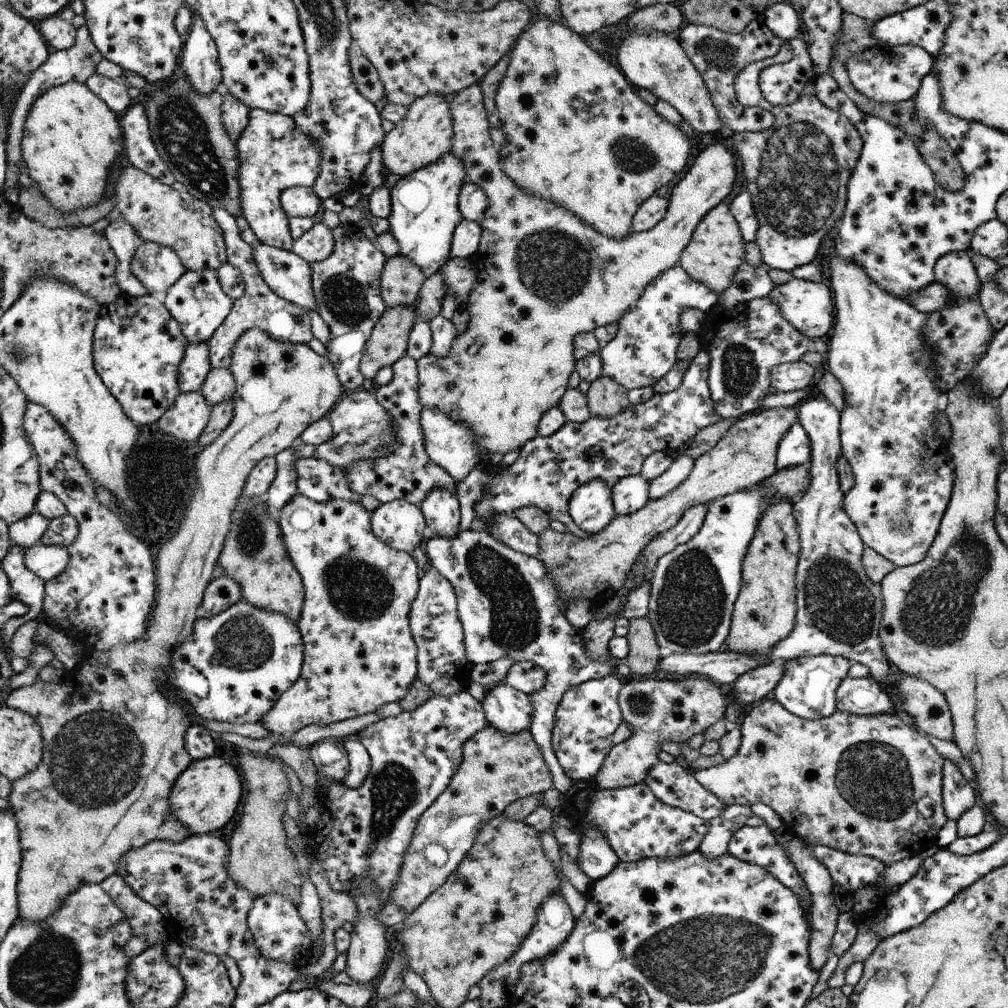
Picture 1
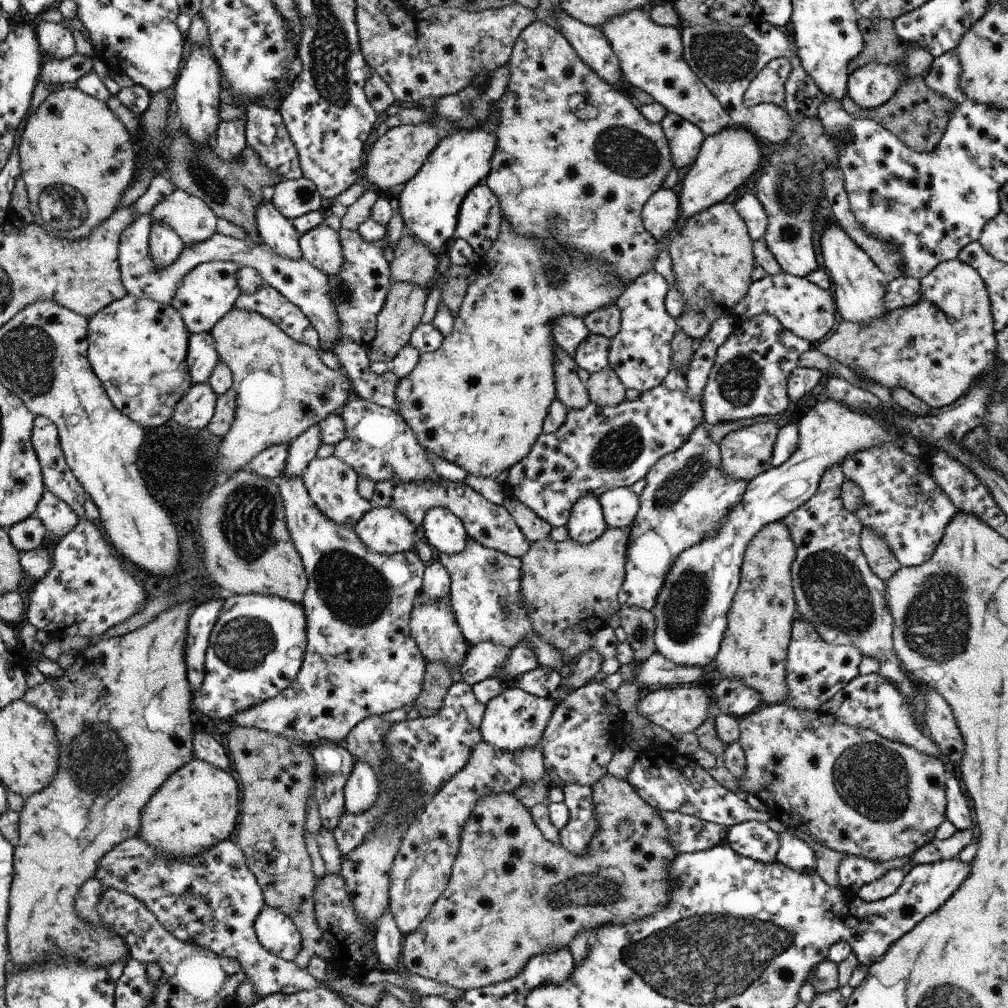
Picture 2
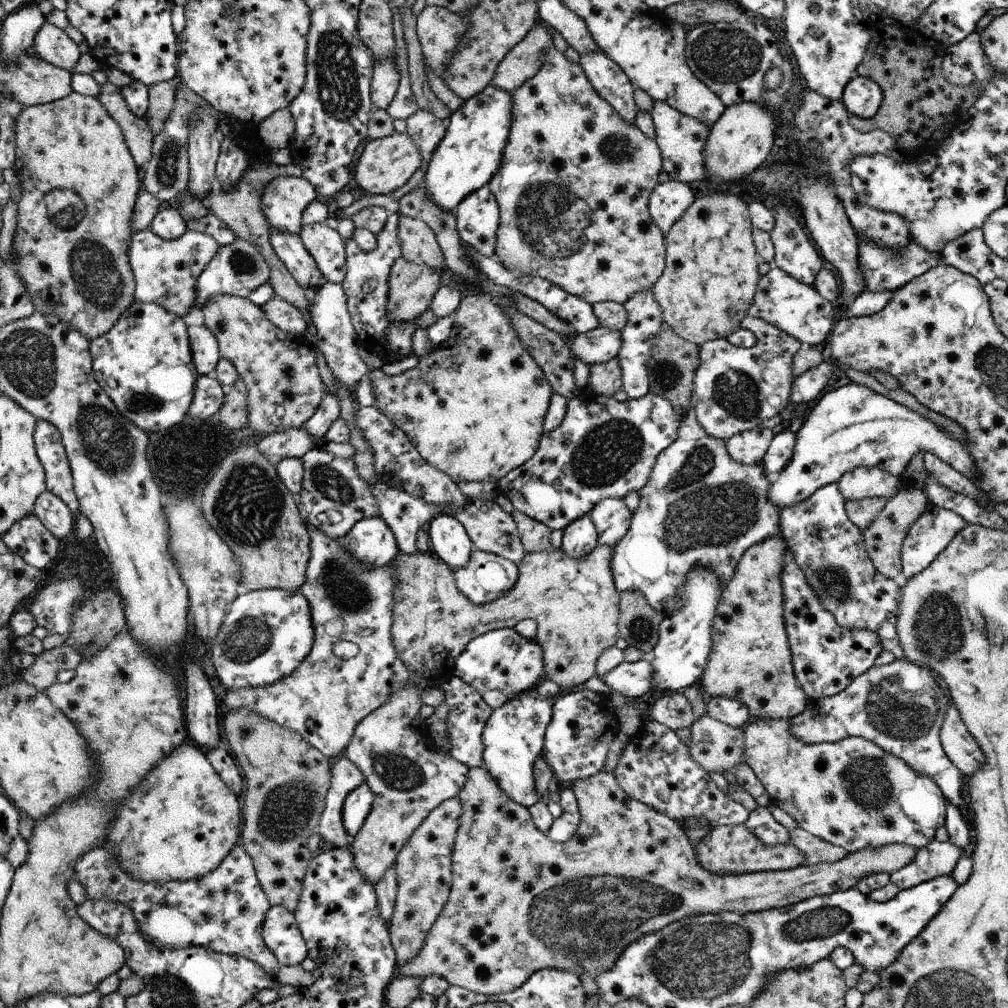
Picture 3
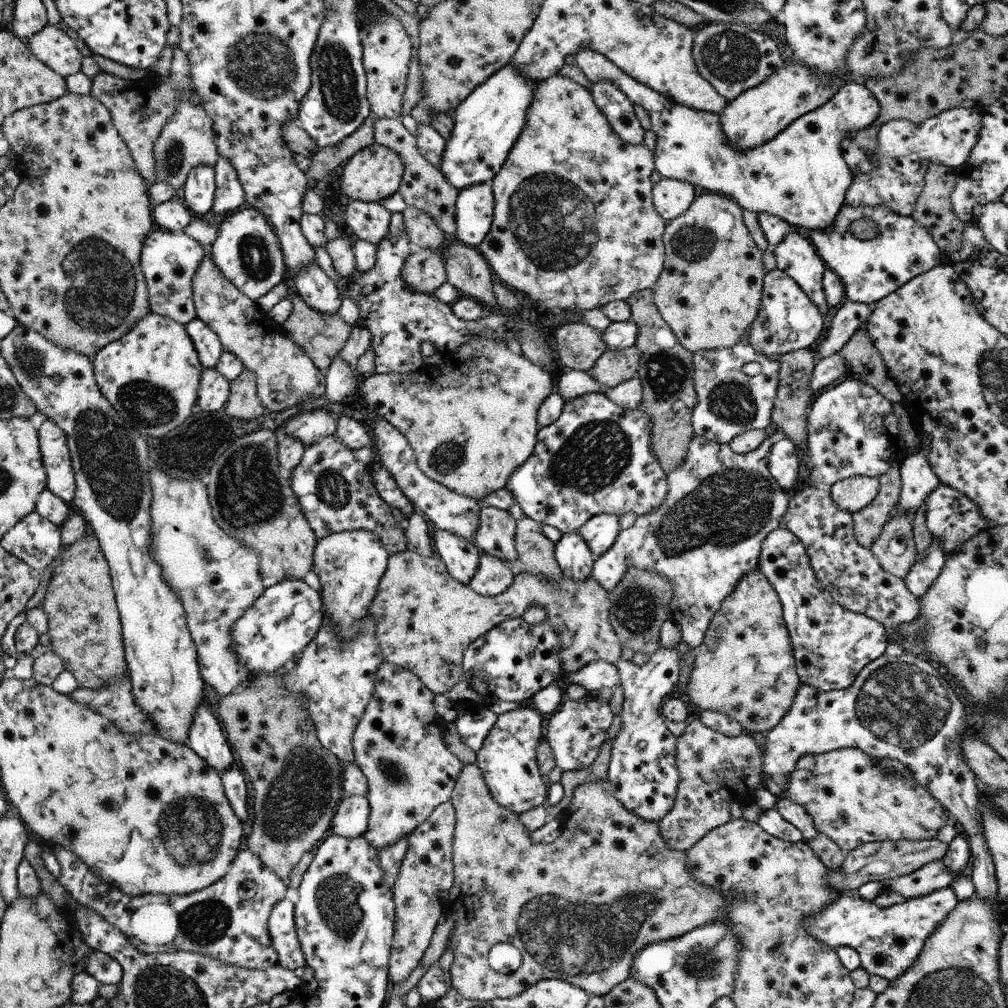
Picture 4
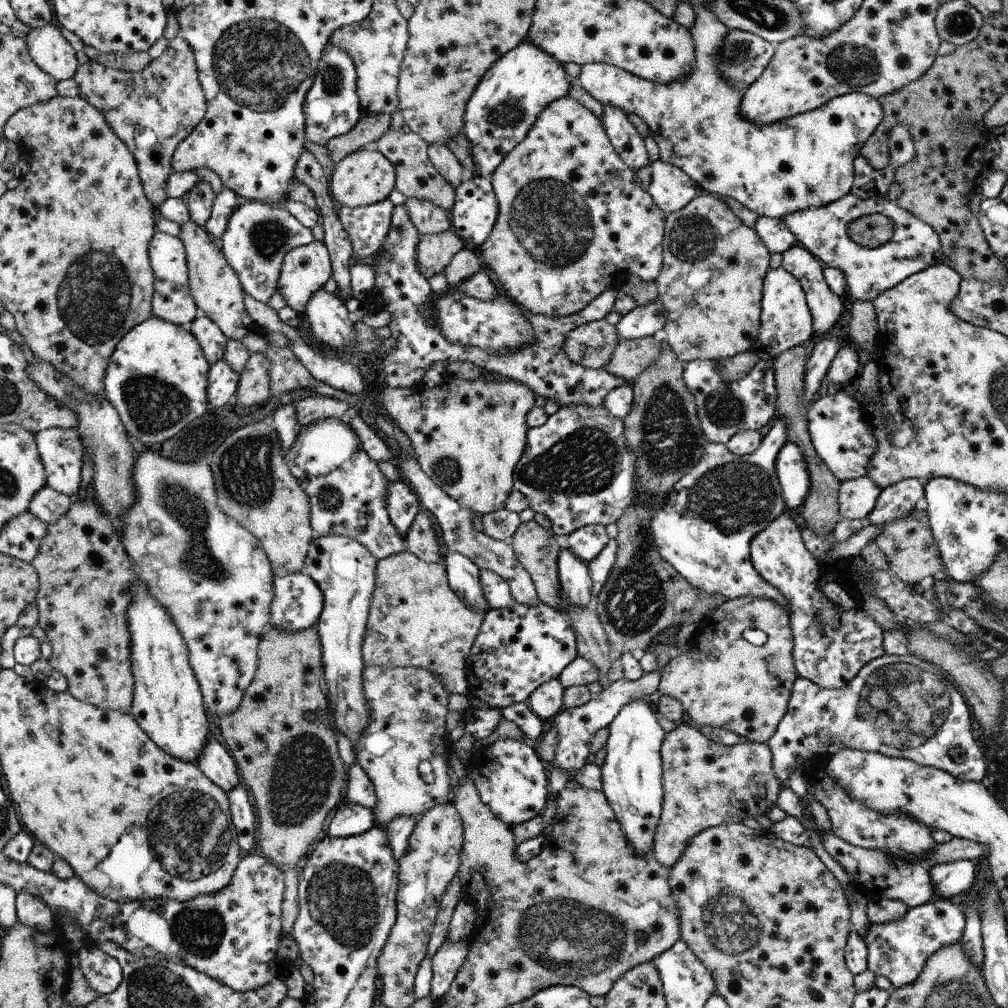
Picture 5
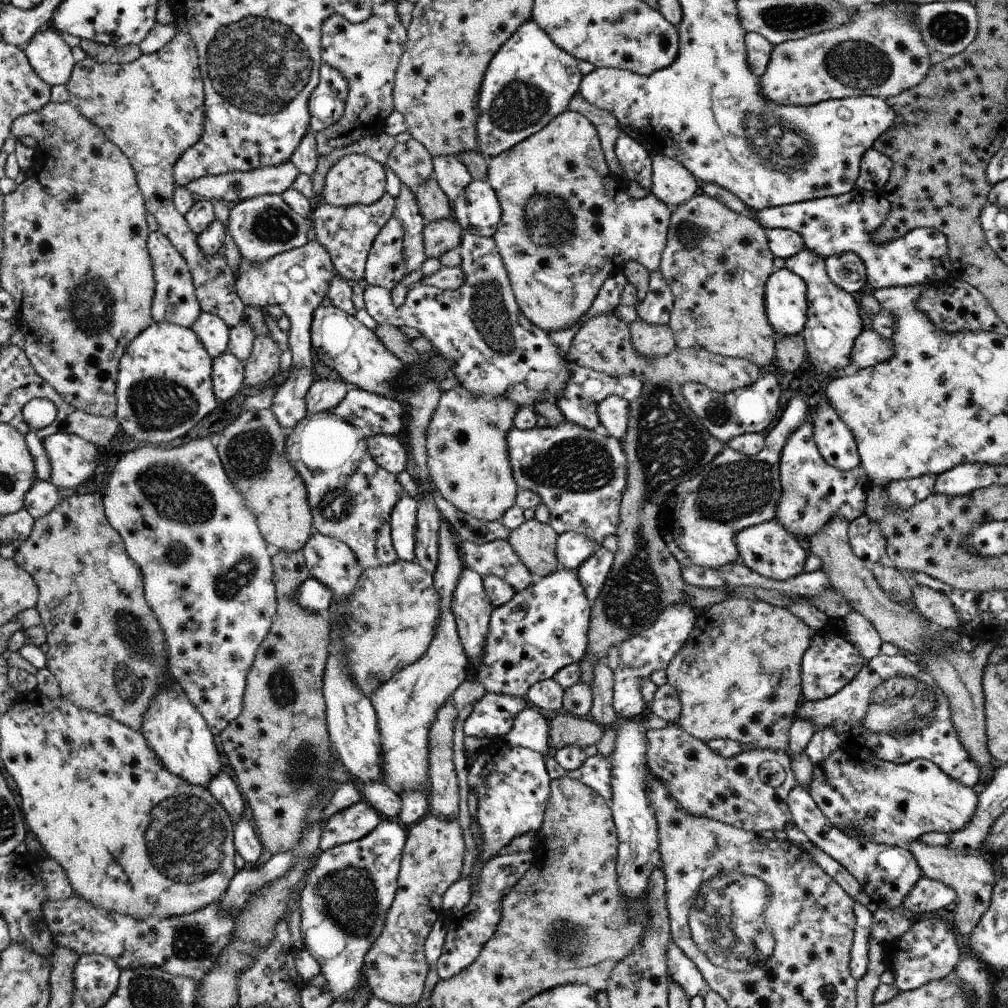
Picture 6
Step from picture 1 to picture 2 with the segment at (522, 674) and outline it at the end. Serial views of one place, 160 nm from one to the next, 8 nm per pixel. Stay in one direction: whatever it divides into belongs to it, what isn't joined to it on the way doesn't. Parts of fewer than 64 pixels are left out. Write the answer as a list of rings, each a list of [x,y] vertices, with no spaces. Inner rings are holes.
[[[538,665],[525,675],[511,681],[516,687],[539,697],[550,697],[556,692],[563,676],[556,670]]]

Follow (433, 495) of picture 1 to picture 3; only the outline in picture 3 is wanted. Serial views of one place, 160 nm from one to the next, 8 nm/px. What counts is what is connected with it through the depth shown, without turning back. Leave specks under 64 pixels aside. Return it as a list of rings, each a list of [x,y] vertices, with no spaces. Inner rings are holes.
[[[440,515],[435,517],[426,528],[432,554],[448,563],[453,571],[468,564],[475,550],[474,543],[463,523],[456,517]]]

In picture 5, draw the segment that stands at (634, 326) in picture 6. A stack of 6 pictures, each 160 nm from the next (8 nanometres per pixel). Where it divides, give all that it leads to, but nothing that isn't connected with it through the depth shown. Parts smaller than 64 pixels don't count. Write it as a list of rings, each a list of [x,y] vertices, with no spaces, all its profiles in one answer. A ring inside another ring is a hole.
[[[650,335],[637,339],[620,339],[610,362],[602,369],[621,376],[632,384],[644,369],[651,367],[661,355],[660,338]]]

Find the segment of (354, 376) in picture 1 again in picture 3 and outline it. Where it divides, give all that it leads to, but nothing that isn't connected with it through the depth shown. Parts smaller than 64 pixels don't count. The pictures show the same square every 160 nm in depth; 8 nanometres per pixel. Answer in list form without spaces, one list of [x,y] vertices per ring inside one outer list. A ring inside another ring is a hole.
[[[391,213],[384,228],[377,234],[377,247],[371,252],[364,252],[354,238],[345,244],[347,254],[347,273],[342,286],[347,298],[347,307],[357,336],[368,338],[378,356],[384,362],[394,362],[412,356],[412,334],[417,328],[430,328],[438,319],[430,308],[420,313],[414,321],[392,324],[387,316],[387,306],[390,304],[388,296],[388,276],[391,276],[391,266],[402,257],[399,241],[399,217]]]

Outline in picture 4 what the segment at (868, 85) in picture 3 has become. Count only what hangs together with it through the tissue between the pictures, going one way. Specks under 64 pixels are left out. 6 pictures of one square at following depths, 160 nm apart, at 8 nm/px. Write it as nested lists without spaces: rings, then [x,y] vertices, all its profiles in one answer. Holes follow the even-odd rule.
[[[582,49],[579,53],[575,54],[575,58],[577,65],[583,72],[583,75],[591,82],[591,84],[598,83],[600,81],[614,83],[630,99],[630,102],[632,102],[633,105],[639,104],[642,106],[642,108],[644,108],[644,110],[646,110],[646,112],[648,112],[651,120],[651,130],[654,131],[657,136],[657,145],[655,148],[656,170],[662,174],[662,177],[683,180],[692,183],[694,186],[700,186],[702,190],[707,190],[711,193],[725,194],[746,210],[754,211],[757,214],[768,213],[783,218],[786,222],[791,223],[794,229],[798,228],[806,231],[811,231],[814,229],[830,229],[831,226],[835,224],[836,216],[840,214],[840,210],[842,210],[843,205],[846,204],[848,189],[851,188],[851,184],[855,180],[854,172],[851,170],[851,167],[847,165],[846,155],[843,150],[843,141],[848,140],[848,135],[854,135],[862,129],[867,129],[874,121],[878,120],[879,118],[880,107],[878,99],[871,93],[871,91],[868,90],[868,87],[866,87],[864,84],[852,81],[851,83],[844,83],[840,87],[839,92],[836,93],[831,98],[831,100],[827,102],[825,108],[822,108],[820,111],[813,110],[810,113],[805,114],[803,117],[800,117],[798,120],[791,122],[791,124],[788,125],[782,133],[774,137],[771,141],[768,141],[764,145],[757,146],[754,149],[738,150],[733,149],[733,146],[727,139],[727,135],[724,134],[722,118],[720,114],[710,111],[696,110],[692,107],[678,104],[677,102],[672,102],[672,100],[669,100],[666,98],[666,96],[662,96],[659,92],[652,90],[651,87],[638,82],[636,79],[633,79],[632,75],[626,74],[623,70],[620,70],[620,67],[617,67],[615,63],[611,61],[611,59],[596,51]]]

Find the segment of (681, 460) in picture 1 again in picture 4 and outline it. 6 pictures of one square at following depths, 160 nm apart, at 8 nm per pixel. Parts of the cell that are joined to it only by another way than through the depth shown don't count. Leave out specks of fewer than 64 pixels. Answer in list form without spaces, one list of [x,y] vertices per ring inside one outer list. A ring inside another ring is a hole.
[[[770,431],[758,449],[736,454],[729,444],[694,436],[685,461],[666,475],[666,500],[658,509],[637,517],[630,528],[620,532],[615,544],[595,558],[591,577],[598,580],[608,592],[623,580],[627,570],[632,567],[656,571],[668,577],[675,590],[675,597],[669,604],[670,616],[681,626],[684,644],[689,648],[699,647],[720,605],[748,573],[758,570],[764,540],[782,526],[790,508],[791,493],[776,482],[770,471],[771,446],[779,440],[778,435]]]

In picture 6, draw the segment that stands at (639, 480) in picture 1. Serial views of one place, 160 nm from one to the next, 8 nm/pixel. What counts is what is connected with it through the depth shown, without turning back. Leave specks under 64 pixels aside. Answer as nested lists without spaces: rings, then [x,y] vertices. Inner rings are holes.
[[[568,531],[558,538],[560,568],[577,571],[579,566],[596,550],[595,543],[586,535]]]

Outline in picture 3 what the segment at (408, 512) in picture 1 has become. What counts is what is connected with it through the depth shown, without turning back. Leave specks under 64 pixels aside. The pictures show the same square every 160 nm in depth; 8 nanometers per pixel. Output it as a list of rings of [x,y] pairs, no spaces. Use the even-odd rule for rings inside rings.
[[[381,517],[364,519],[340,542],[368,567],[384,567],[400,553],[395,534]]]

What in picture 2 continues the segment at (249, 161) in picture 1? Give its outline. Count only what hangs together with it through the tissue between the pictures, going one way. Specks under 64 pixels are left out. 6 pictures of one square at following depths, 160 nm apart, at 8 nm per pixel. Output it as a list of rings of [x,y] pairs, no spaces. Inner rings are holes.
[[[250,103],[245,108],[247,116],[245,125],[245,137],[247,146],[259,154],[262,162],[277,174],[279,182],[284,179],[297,179],[303,176],[299,153],[295,143],[292,142],[290,131],[283,121],[283,115],[279,109],[269,109],[260,104]],[[269,195],[259,204],[258,229],[264,244],[278,256],[302,259],[298,245],[301,237],[299,230],[296,230],[294,223],[270,202]]]

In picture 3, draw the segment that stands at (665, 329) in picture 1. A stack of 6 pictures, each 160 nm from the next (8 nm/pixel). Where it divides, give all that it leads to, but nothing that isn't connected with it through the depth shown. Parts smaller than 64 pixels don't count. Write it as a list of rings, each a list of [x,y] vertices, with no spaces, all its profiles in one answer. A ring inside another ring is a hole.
[[[651,289],[636,293],[634,297],[625,302],[624,306],[628,313],[627,323],[621,330],[623,345],[617,354],[622,363],[622,390],[626,392],[628,399],[639,399],[651,392],[648,360],[654,354],[655,334],[662,330],[662,324],[664,324],[663,312]]]

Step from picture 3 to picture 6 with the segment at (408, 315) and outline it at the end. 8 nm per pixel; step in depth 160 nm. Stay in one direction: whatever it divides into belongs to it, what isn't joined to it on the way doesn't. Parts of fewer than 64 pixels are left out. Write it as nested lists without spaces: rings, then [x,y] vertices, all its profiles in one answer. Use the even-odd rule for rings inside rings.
[[[452,216],[442,221],[432,221],[423,229],[423,241],[426,243],[426,255],[439,258],[449,250],[456,250],[463,238],[463,227]]]

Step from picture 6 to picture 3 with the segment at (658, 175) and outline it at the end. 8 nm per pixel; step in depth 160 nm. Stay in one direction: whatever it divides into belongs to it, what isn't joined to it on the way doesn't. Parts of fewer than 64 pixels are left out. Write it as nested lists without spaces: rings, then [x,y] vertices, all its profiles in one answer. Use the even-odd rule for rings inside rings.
[[[668,179],[662,182],[650,198],[650,213],[660,230],[667,234],[696,200],[688,183]]]

